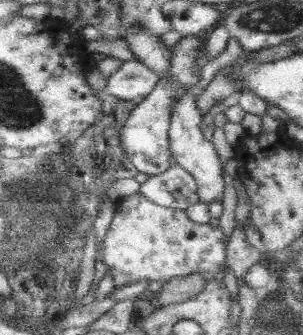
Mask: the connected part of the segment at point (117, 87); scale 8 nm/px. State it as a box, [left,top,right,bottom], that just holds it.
[91,60,160,103]

